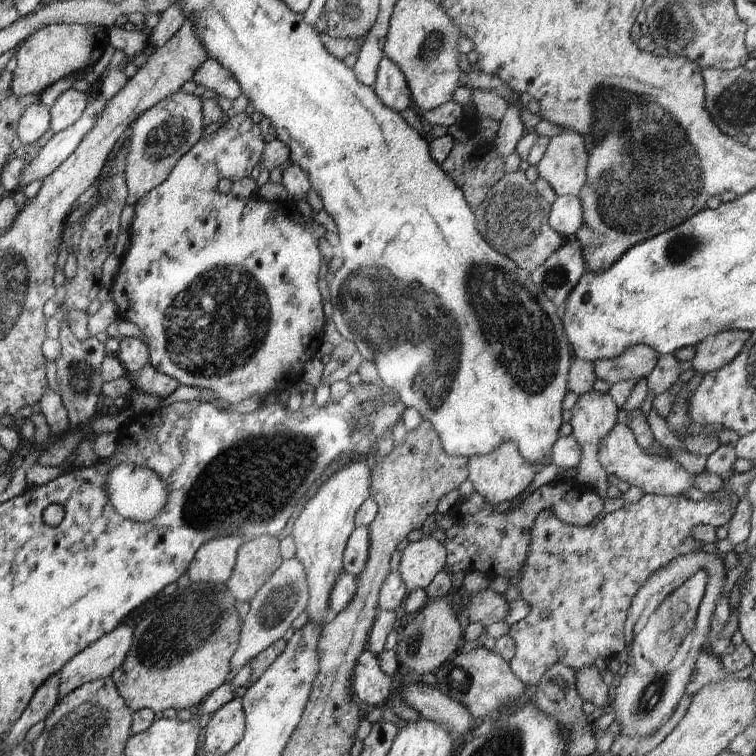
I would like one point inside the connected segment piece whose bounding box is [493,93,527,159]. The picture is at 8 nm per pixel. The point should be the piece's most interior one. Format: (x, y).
(512, 129)

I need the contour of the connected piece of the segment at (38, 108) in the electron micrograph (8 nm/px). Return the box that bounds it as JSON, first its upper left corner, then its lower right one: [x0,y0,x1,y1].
[17,103,51,145]

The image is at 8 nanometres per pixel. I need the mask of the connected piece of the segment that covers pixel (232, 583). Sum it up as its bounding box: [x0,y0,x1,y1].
[224,535,284,603]

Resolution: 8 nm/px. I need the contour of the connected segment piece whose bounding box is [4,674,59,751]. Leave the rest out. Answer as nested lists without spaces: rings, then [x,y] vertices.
[[[58,674],[53,675],[46,683],[36,690],[34,696],[30,700],[26,711],[18,718],[18,721],[8,731],[8,735],[4,738],[4,749],[12,750],[25,742],[27,732],[32,726],[44,721],[48,714],[52,713],[59,698],[59,680]]]

